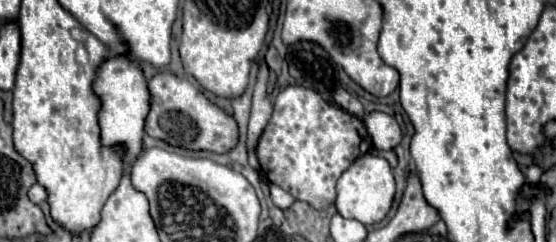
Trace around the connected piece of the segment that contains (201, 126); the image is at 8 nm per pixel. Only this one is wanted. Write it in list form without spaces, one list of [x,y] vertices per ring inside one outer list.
[[[170,72],[156,74],[150,82],[150,114],[146,118],[146,134],[164,140],[170,146],[182,146],[188,150],[208,150],[226,154],[238,144],[238,126],[234,116],[226,114],[220,106],[210,102],[194,84],[186,78],[178,78]]]

